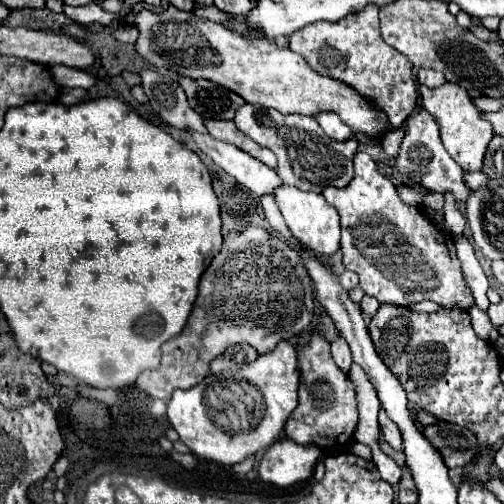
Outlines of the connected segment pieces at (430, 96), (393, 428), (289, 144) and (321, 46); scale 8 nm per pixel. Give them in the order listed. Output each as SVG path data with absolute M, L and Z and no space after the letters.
M447 82L445 86L439 86L439 88L419 86L419 94L421 94L421 106L437 118L443 144L445 144L447 152L451 154L451 158L467 172L481 172L485 150L487 150L487 144L491 142L493 134L491 134L491 126L487 126L487 122L483 122L479 118L481 110L477 110L473 106L467 92L461 86Z
M379 410L379 424L381 424L381 434L383 434L383 438L385 438L395 450L401 450L401 446L403 446L401 430L399 430L399 426L385 414L385 410Z
M243 104L233 122L237 128L255 140L257 144L269 148L277 156L277 174L283 184L295 186L299 190L311 190L321 194L329 184L335 188L345 188L353 178L353 156L357 152L357 138L349 138L347 142L335 142L327 138L319 122L311 116L299 114L279 114L273 108L263 108L255 104Z
M367 4L363 10L339 22L315 22L305 26L289 38L289 48L301 54L315 72L351 84L361 96L373 100L389 116L393 126L401 126L417 106L413 66L381 38L379 8L375 4Z

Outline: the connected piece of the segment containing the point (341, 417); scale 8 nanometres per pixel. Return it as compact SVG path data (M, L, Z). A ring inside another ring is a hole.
M315 332L305 346L297 348L297 360L301 368L299 406L285 424L285 436L299 444L313 444L317 436L327 436L331 438L331 442L345 446L351 440L359 418L355 386L349 374L335 364L335 360L331 358L329 342L319 332ZM307 418L313 418L313 424L309 424Z

